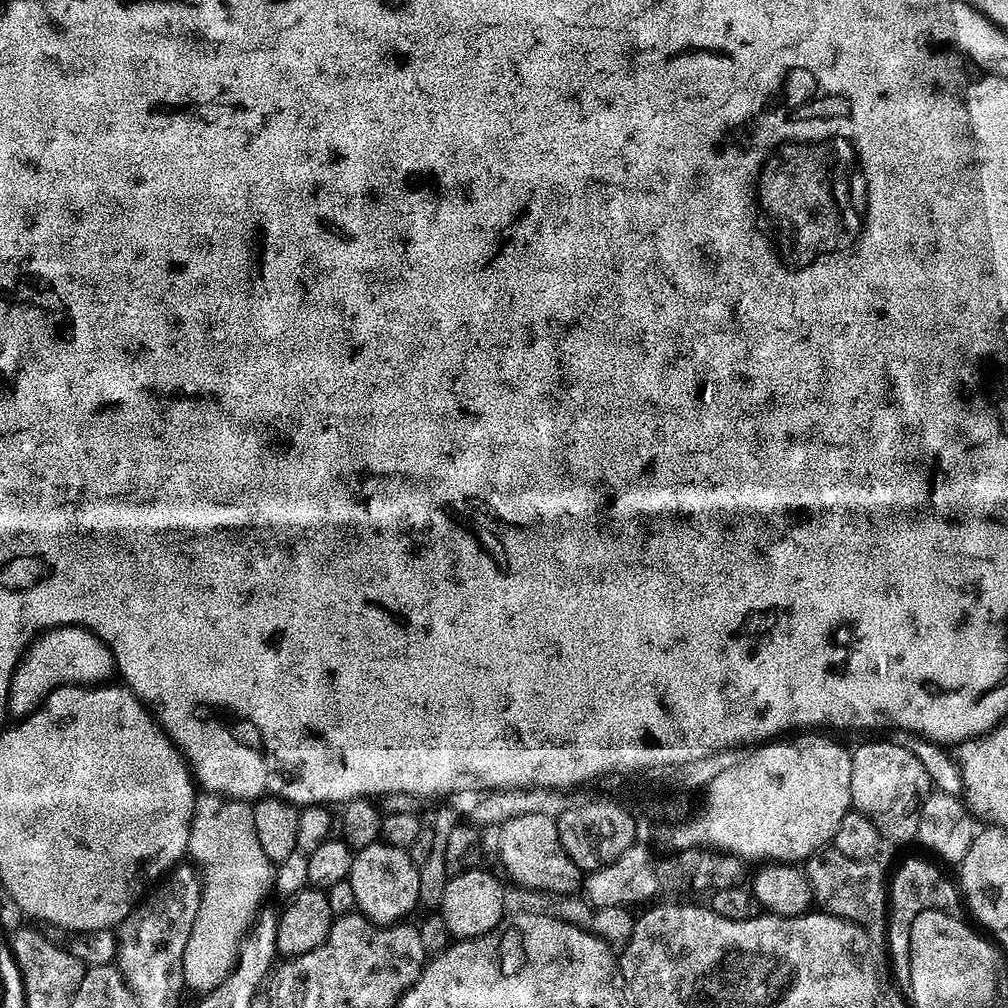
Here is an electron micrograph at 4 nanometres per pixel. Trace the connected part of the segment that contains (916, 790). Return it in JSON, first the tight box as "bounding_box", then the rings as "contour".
{"bounding_box":[850,739,930,840],"contour":[[[891,739],[876,740],[873,744],[860,744],[850,752],[852,765],[850,766],[850,794],[851,807],[861,812],[863,816],[876,827],[881,837],[888,840],[912,840],[916,835],[918,818],[920,817],[920,804],[930,788],[930,781],[923,769],[922,763],[914,756],[910,749],[892,744]]]}

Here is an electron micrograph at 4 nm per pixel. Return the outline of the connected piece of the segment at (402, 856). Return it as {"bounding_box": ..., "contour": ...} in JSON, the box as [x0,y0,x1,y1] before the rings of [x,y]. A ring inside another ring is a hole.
{"bounding_box":[348,842,419,926],"contour":[[[377,842],[375,844],[367,844],[364,848],[359,849],[353,855],[352,869],[348,875],[350,886],[354,886],[354,902],[356,903],[356,911],[361,916],[365,916],[367,920],[373,924],[387,926],[403,921],[404,916],[412,907],[417,907],[419,903],[419,872],[418,865],[410,858],[407,850],[395,848],[393,844]]]}

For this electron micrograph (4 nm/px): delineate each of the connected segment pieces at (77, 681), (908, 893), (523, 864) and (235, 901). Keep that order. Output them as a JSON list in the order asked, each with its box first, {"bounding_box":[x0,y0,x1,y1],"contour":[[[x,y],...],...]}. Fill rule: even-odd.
[{"bounding_box":[7,624,113,718],"contour":[[[61,624],[58,628],[41,631],[27,645],[26,651],[21,655],[20,662],[16,666],[16,671],[12,673],[12,681],[8,687],[7,711],[16,715],[16,718],[31,716],[44,703],[48,693],[57,686],[100,686],[111,681],[113,676],[112,651],[90,629],[75,624]]]},{"bounding_box":[886,860,962,986],"contour":[[[908,860],[896,873],[890,876],[890,907],[886,912],[888,924],[888,956],[892,959],[892,972],[901,986],[907,985],[910,978],[910,926],[918,914],[926,910],[935,912],[959,913],[962,896],[957,885],[952,884],[928,860]]]},{"bounding_box":[496,812,582,892],"contour":[[[541,812],[514,816],[499,825],[499,832],[496,848],[500,851],[500,864],[508,871],[514,883],[524,888],[533,888],[536,892],[572,892],[575,888],[577,891],[582,872],[566,854],[553,817]]]},{"bounding_box":[184,794,274,994],"contour":[[[208,794],[197,803],[192,818],[192,826],[188,829],[189,857],[200,863],[202,873],[202,891],[200,893],[200,909],[194,918],[193,930],[186,942],[184,954],[184,983],[189,989],[200,994],[215,994],[226,982],[226,978],[236,967],[236,958],[240,954],[240,946],[248,935],[253,920],[261,911],[260,903],[264,900],[264,891],[269,891],[274,880],[274,864],[268,860],[255,829],[253,805],[246,800],[230,800],[216,794]]]}]

